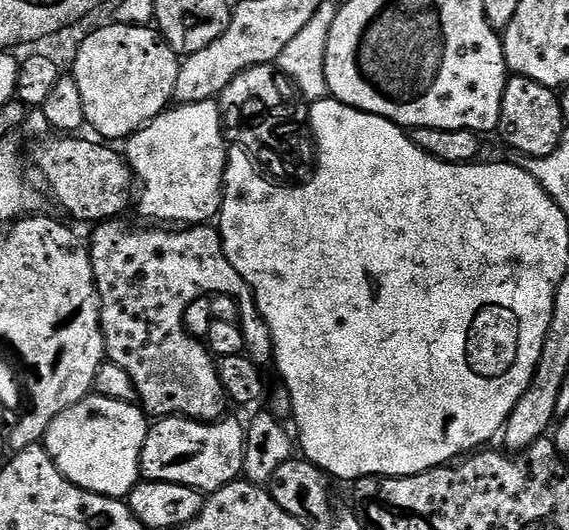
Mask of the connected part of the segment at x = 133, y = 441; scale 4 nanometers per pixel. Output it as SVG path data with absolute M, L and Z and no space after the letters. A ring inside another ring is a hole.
M92 395L61 411L49 423L42 444L74 485L103 497L123 499L141 480L139 460L148 428L148 414L138 404Z

